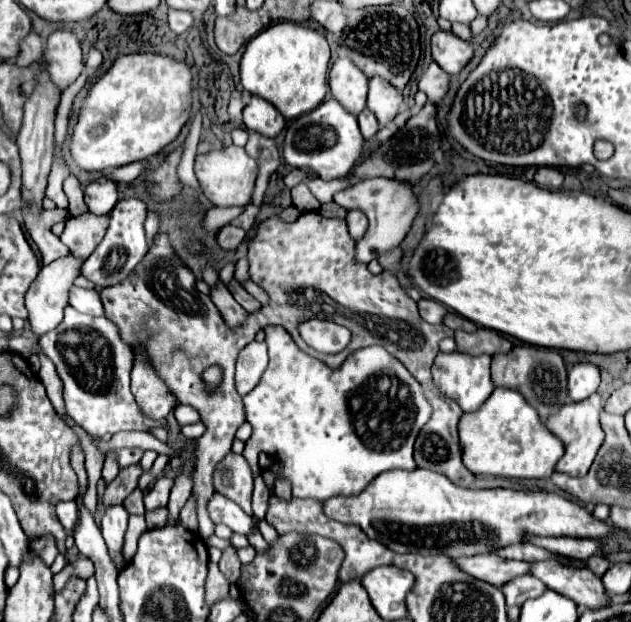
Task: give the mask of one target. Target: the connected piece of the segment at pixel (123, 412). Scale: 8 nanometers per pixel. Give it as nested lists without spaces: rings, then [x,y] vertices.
[[[71,306],[65,308],[63,322],[39,338],[43,352],[53,360],[57,374],[63,382],[63,400],[67,414],[85,428],[91,436],[105,438],[121,430],[149,432],[153,428],[167,428],[167,418],[151,420],[143,416],[143,410],[131,396],[131,368],[133,352],[121,338],[119,328],[105,316],[93,318],[75,312]]]

